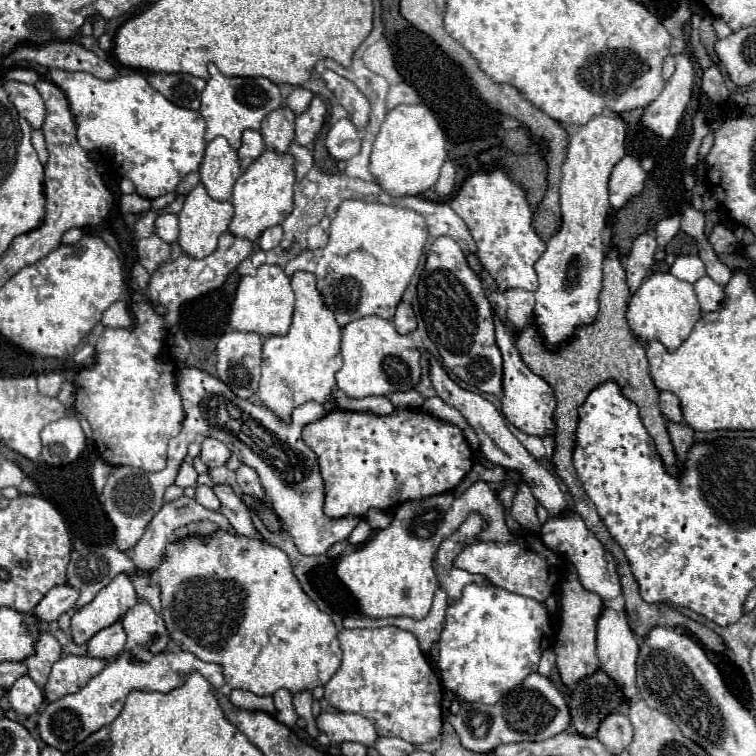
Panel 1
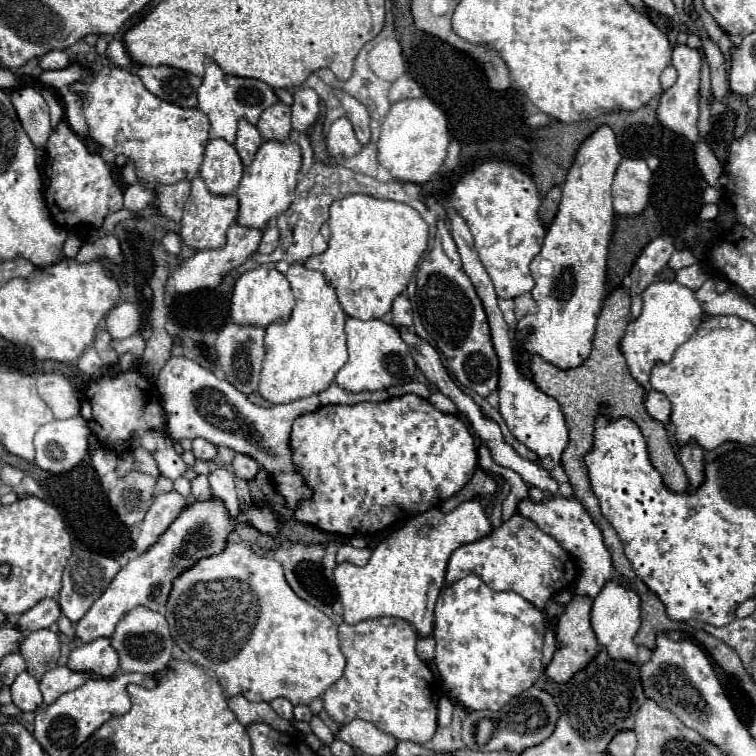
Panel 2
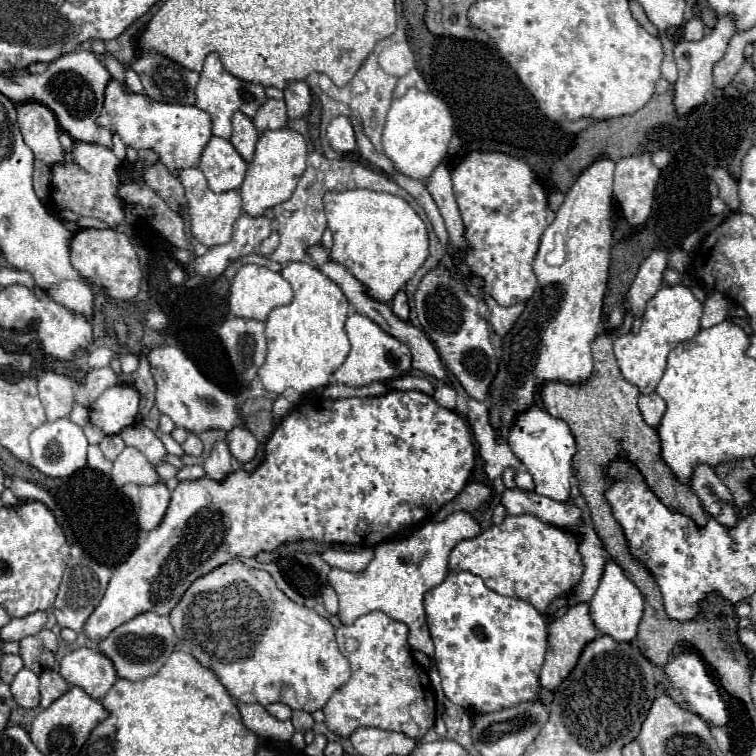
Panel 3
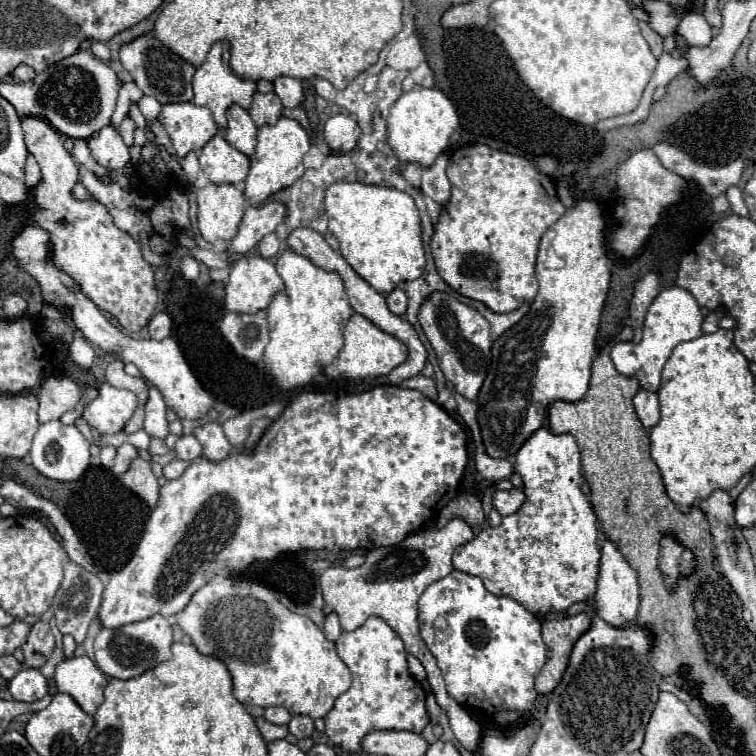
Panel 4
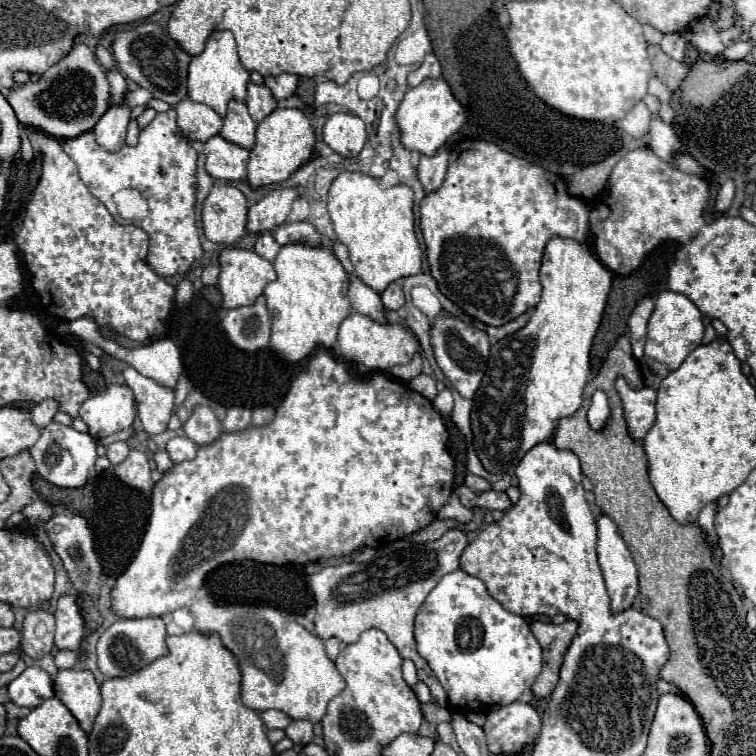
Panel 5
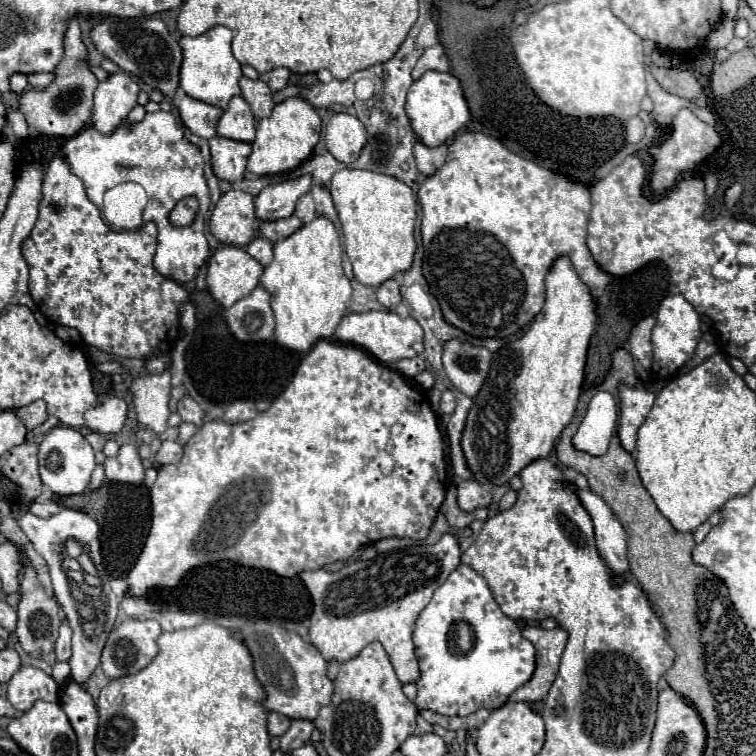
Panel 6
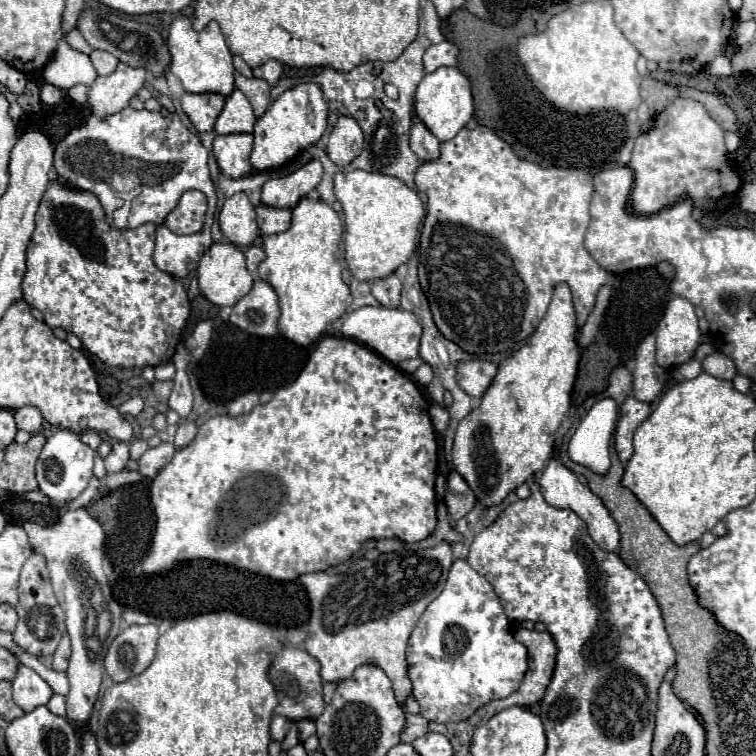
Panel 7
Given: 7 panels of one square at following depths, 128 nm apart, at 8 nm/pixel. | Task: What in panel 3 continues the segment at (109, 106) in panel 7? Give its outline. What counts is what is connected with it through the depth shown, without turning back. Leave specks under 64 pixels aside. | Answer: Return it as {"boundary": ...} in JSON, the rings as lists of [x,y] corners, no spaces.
{"boundary":[[[74,142],[72,152],[64,154],[62,164],[52,166],[52,206],[54,210],[72,210],[80,216],[94,216],[108,222],[112,228],[124,224],[124,202],[118,196],[118,174],[116,168],[120,160],[114,156],[112,150],[100,144],[88,142]]]}

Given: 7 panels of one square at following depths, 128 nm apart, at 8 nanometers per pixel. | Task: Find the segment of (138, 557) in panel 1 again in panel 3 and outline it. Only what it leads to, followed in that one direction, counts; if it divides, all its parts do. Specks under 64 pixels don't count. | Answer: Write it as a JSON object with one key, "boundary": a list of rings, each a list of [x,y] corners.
{"boundary":[[[164,482],[154,484],[154,486],[140,486],[140,510],[138,510],[138,524],[142,530],[150,532],[154,530],[170,504],[170,490],[166,488]]]}

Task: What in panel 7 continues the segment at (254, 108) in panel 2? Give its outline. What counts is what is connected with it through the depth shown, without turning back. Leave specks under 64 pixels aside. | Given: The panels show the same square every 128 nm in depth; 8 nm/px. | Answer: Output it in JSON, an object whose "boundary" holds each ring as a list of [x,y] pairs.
{"boundary":[[[178,16],[170,26],[168,48],[172,52],[170,72],[184,84],[186,92],[192,92],[192,94],[212,92],[212,94],[220,94],[224,98],[228,98],[234,92],[232,54],[224,42],[224,36],[216,22],[210,22],[202,32],[194,32],[192,20],[186,16]]]}

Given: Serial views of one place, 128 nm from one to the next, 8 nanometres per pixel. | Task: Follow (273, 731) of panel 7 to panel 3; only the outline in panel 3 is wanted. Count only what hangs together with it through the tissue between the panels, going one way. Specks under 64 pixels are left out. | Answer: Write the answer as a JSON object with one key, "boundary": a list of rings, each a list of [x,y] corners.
{"boundary":[[[282,702],[270,704],[270,706],[266,706],[266,710],[268,710],[272,716],[276,716],[278,720],[290,720],[290,716],[292,716],[292,708],[288,708],[288,706],[282,704]]]}

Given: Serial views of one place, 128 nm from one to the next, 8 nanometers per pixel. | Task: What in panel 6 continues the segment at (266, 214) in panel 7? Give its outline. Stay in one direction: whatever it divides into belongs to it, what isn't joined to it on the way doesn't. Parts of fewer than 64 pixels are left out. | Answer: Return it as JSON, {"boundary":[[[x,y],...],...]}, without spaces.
{"boundary":[[[296,216],[290,218],[282,218],[276,222],[260,222],[260,232],[270,240],[270,242],[278,242],[282,238],[288,238],[292,232],[296,232],[298,228],[302,228],[302,220]]]}

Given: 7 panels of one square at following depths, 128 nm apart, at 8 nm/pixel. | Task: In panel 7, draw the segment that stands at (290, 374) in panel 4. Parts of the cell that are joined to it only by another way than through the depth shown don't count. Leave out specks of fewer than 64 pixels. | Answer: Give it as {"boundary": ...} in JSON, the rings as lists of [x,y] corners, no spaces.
{"boundary":[[[302,198],[292,208],[290,230],[264,238],[266,260],[258,268],[258,276],[278,294],[280,334],[298,346],[316,342],[352,302],[350,288],[340,274],[342,266],[338,264],[340,240],[342,222],[338,214],[318,198]]]}

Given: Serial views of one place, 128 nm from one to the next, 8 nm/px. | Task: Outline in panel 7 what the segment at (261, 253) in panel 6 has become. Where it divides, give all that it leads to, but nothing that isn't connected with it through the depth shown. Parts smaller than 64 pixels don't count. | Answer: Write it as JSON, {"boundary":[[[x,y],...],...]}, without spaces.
{"boundary":[[[248,246],[246,250],[246,262],[248,262],[248,270],[256,272],[258,264],[266,258],[266,252],[260,246]]]}

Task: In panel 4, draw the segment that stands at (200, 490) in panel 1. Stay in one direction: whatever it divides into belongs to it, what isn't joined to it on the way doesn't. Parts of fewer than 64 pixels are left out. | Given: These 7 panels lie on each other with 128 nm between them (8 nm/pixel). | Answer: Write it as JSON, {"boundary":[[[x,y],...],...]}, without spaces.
{"boundary":[[[172,460],[170,464],[164,466],[164,476],[166,476],[168,480],[172,480],[172,478],[180,478],[188,466],[190,466],[190,464],[184,462],[184,460]]]}

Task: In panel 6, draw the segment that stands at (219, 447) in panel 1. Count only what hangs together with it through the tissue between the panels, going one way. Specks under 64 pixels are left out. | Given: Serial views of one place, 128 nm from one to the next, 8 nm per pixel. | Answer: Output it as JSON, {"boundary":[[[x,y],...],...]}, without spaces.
{"boundary":[[[166,440],[162,442],[160,446],[160,452],[156,454],[156,460],[160,464],[170,464],[170,462],[180,462],[184,454],[184,446],[180,442],[174,442],[174,440]]]}

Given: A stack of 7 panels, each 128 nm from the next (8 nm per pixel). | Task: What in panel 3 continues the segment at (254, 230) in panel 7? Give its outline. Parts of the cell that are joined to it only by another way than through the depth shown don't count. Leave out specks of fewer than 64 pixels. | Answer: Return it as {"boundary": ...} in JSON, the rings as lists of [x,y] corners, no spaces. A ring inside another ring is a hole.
{"boundary":[[[104,54],[104,66],[108,68],[108,72],[116,78],[116,80],[120,80],[120,82],[124,82],[124,68],[122,68],[122,64],[112,56],[112,54]],[[186,168],[184,172],[180,172],[178,178],[180,178],[180,182],[186,188],[188,212],[190,212],[190,232],[192,232],[192,236],[200,244],[204,244],[208,248],[218,246],[218,244],[226,244],[232,238],[232,224],[234,224],[234,220],[242,214],[240,194],[236,190],[222,192],[222,194],[212,192],[208,188],[208,184],[206,184],[204,174],[198,168]]]}

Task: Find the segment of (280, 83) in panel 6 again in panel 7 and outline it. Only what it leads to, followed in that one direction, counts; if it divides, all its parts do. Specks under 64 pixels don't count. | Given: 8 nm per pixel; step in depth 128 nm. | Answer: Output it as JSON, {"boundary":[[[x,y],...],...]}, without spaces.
{"boundary":[[[268,60],[264,66],[254,68],[254,76],[266,80],[270,86],[276,86],[278,84],[280,74],[282,74],[282,64],[276,62],[276,60]]]}

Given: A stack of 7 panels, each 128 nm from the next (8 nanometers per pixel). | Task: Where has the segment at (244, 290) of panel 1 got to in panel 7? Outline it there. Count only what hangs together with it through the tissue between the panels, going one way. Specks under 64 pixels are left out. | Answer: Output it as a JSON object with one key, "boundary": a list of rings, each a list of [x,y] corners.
{"boundary":[[[218,242],[212,244],[212,248],[200,258],[198,264],[198,284],[204,296],[216,304],[216,306],[234,306],[242,296],[246,296],[254,284],[254,276],[246,268],[246,256],[244,252],[230,244],[230,242]]]}

